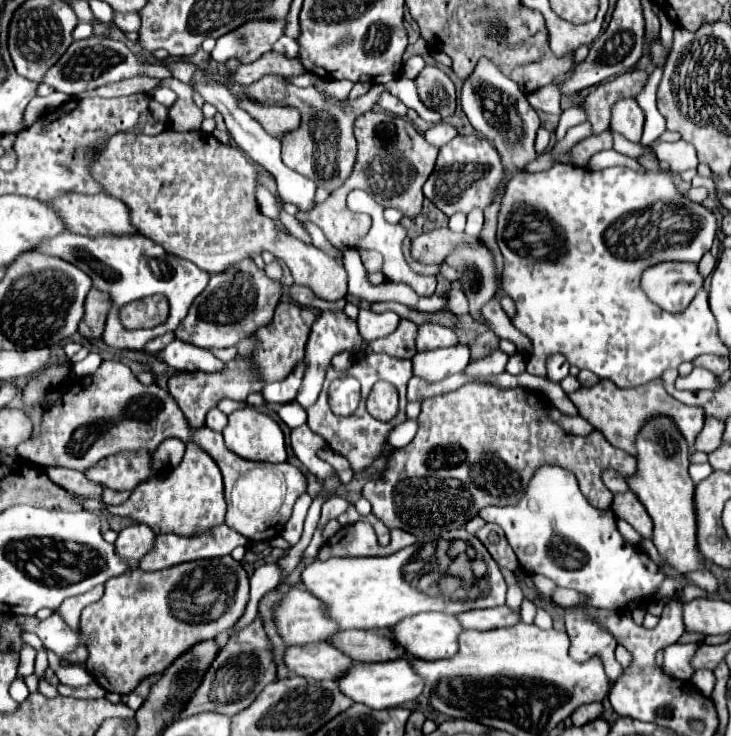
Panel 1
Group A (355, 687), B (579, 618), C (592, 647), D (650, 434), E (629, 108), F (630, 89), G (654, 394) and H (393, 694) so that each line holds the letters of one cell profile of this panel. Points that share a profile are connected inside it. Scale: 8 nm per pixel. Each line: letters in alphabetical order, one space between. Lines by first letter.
A H
B C
D
E
F
G

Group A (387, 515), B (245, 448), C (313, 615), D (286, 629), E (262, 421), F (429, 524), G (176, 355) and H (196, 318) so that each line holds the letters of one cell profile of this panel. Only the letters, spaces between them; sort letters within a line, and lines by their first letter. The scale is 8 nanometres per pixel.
A F
B E
C D
G
H

